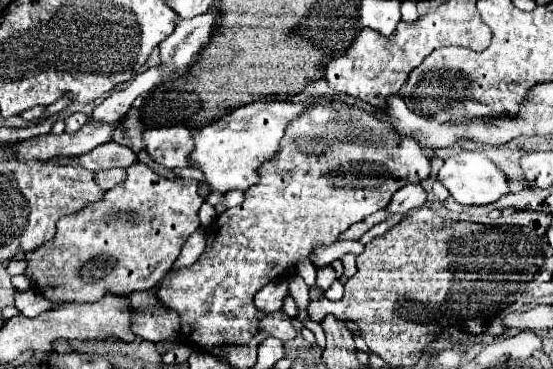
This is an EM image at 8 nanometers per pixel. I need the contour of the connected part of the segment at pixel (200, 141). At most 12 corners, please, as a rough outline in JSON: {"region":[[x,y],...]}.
{"region":[[257,100],[195,132],[211,192],[247,190],[307,102]]}

